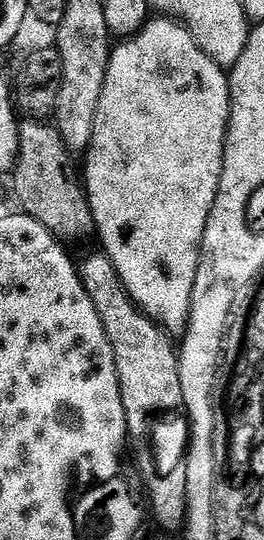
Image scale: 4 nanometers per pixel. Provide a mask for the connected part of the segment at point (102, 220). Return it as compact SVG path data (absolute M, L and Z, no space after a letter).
M153 18L146 23L145 27L135 36L131 36L120 41L121 44L112 49L109 57L109 65L107 66L107 78L103 82L103 94L99 98L99 110L97 111L97 117L95 118L95 130L93 131L93 137L89 143L87 149L87 155L84 157L85 168L83 164L83 183L85 190L89 194L89 205L93 211L93 217L97 223L97 236L99 237L99 244L103 247L104 255L108 256L109 261L115 266L115 270L119 274L119 278L123 282L125 289L129 291L129 296L133 299L134 304L153 320L156 324L161 325L166 332L170 334L184 333L189 326L189 311L191 310L191 294L193 293L193 287L195 286L195 274L197 273L197 267L201 261L201 243L205 237L205 227L207 226L207 218L211 214L211 210L215 206L215 198L217 197L217 191L219 190L219 182L221 181L221 171L225 168L225 134L229 130L229 77L226 69L219 67L211 58L207 58L207 54L203 54L203 50L195 42L193 35L189 33L188 28L184 24L172 19L172 18Z

